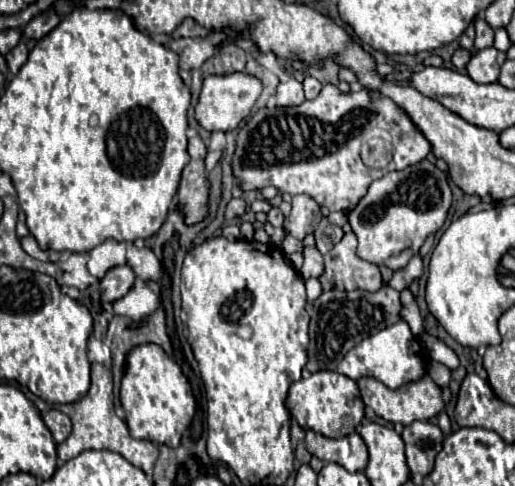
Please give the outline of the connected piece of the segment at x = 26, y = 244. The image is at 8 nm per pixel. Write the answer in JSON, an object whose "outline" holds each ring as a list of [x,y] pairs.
{"outline":[[[28,234],[28,236],[24,236],[24,238],[20,238],[20,242],[22,242],[22,248],[24,248],[24,252],[26,254],[30,254],[32,258],[36,258],[36,260],[44,260],[44,262],[50,262],[52,258],[48,256],[50,252],[44,252],[44,250],[40,250],[38,248],[38,244],[36,244],[36,240]]]}

